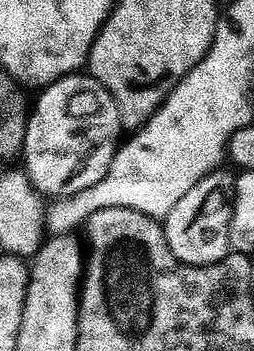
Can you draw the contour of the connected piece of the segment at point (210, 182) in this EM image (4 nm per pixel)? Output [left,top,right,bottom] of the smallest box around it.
[162,168,234,266]

